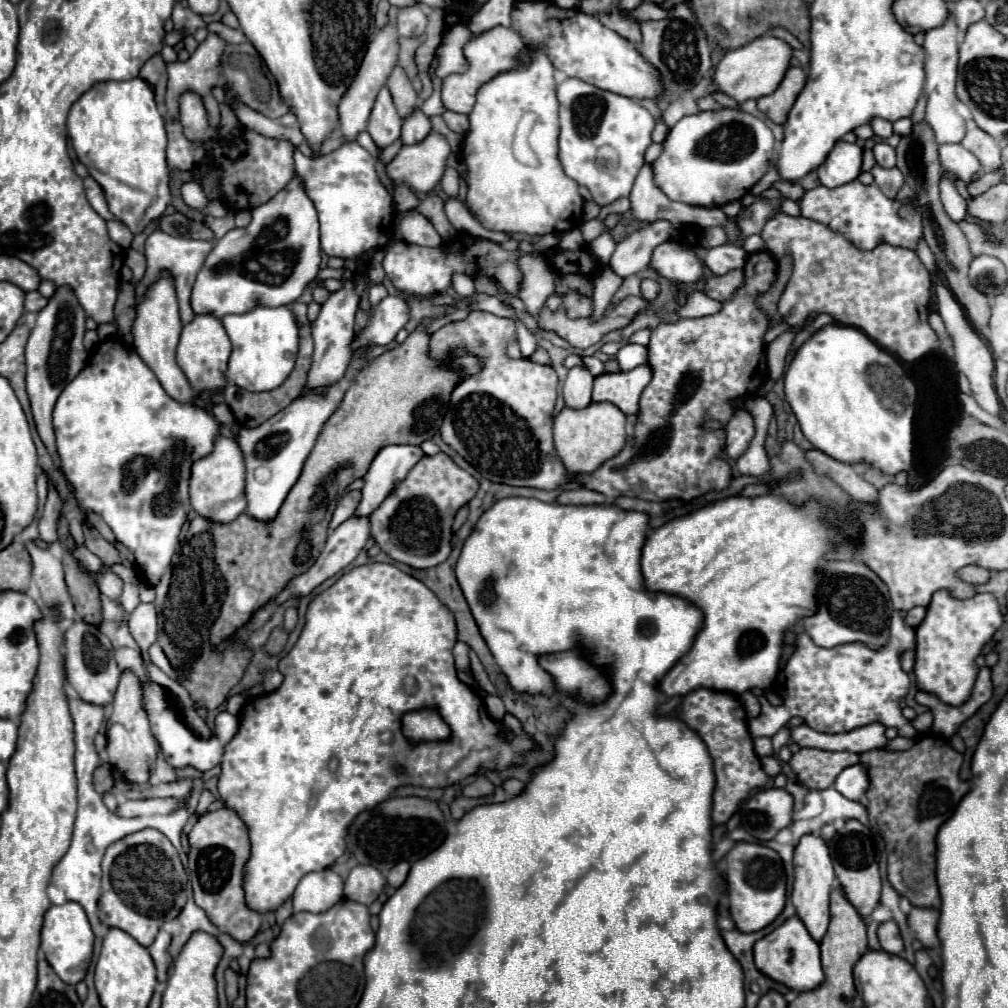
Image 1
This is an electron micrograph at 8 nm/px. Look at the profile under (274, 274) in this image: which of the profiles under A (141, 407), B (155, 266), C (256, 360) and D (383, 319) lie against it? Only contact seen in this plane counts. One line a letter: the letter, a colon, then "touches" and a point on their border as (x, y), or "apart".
A: apart
B: touches (195, 279)
C: touches (254, 307)
D: apart

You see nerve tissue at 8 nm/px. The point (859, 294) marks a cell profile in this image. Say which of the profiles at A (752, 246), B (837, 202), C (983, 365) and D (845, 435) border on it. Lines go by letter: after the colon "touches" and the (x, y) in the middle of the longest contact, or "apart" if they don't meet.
A: touches (763, 241)
B: touches (850, 241)
C: touches (927, 271)
D: touches (872, 340)

